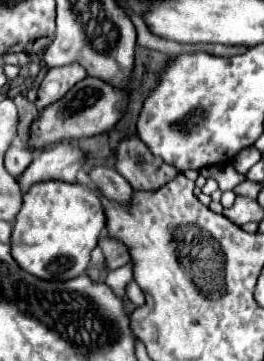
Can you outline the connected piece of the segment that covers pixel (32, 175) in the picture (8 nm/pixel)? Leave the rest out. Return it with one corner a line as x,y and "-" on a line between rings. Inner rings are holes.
58,143
50,149
40,151
32,161
32,165
22,173
18,183
22,191
28,191
34,183
48,179
74,183
78,171
84,165
84,157
86,153
76,143

